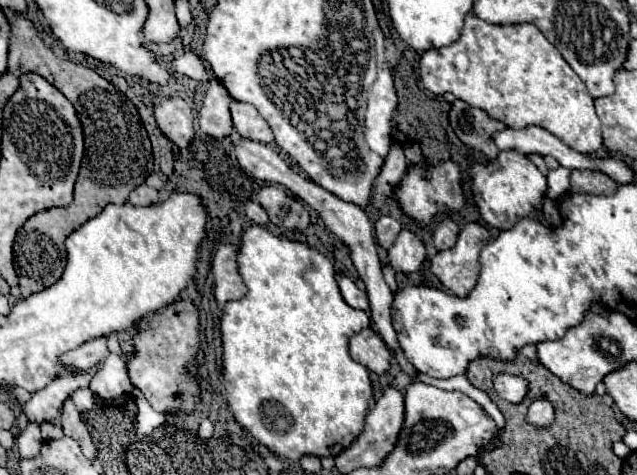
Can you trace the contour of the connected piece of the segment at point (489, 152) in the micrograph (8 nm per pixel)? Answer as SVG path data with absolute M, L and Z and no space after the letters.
M455 101L449 111L449 123L459 141L473 153L481 153L485 159L491 161L497 159L499 149L493 141L493 133L505 129L501 121L489 119L487 113L467 105L465 101Z

